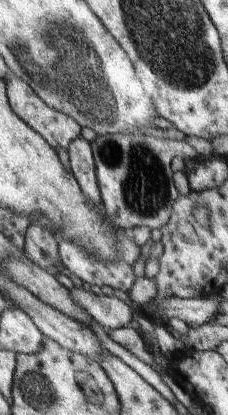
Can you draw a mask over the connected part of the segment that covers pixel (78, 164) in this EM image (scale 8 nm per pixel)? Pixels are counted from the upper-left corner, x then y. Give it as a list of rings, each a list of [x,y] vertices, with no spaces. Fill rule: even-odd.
[[[82,137],[73,140],[68,148],[68,155],[69,167],[77,176],[82,190],[92,203],[102,206],[103,196],[97,179],[97,166],[91,142]]]

